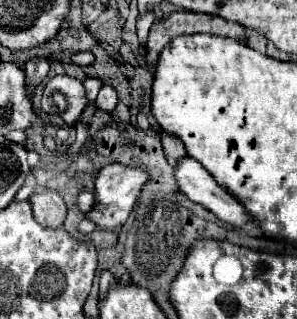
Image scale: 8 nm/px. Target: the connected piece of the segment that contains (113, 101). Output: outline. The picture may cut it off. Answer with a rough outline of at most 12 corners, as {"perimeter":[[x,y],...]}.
{"perimeter":[[103,83],[95,107],[103,113],[115,109],[117,91]]}

